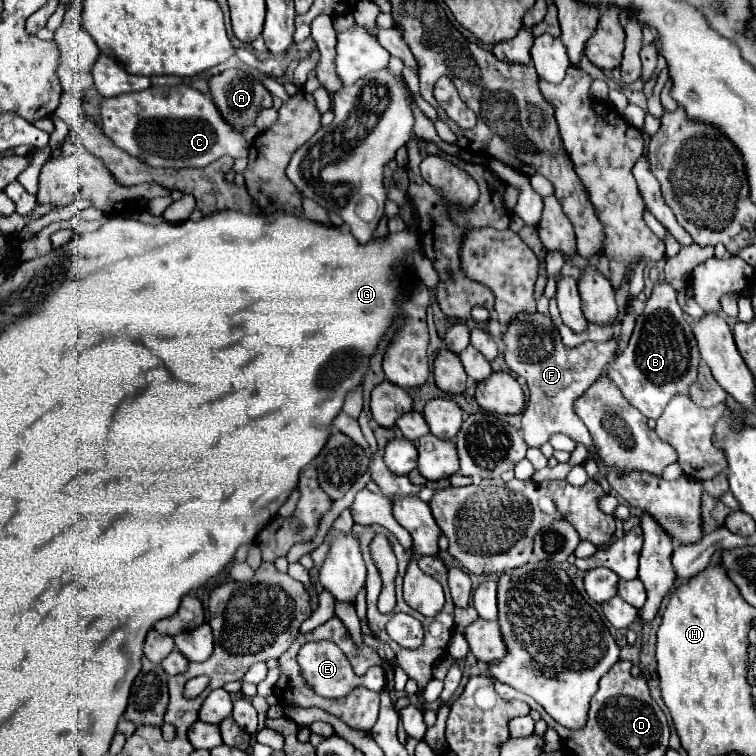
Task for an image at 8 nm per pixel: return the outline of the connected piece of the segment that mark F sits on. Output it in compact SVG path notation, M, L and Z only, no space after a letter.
M526 314L514 316L502 332L504 358L508 368L526 378L530 390L530 404L522 412L522 432L528 446L542 446L552 434L566 434L574 442L586 446L590 454L596 456L592 436L584 422L574 412L574 400L602 374L606 364L614 358L616 340L610 342L582 342L574 348L562 344L560 332L548 314Z

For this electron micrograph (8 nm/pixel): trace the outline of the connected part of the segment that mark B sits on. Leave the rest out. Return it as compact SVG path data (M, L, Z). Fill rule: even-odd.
M662 280L654 286L644 312L636 318L628 348L608 368L608 376L634 408L638 408L646 418L656 420L672 396L688 394L688 388L698 378L700 362L696 338L686 314L676 302L676 290Z

